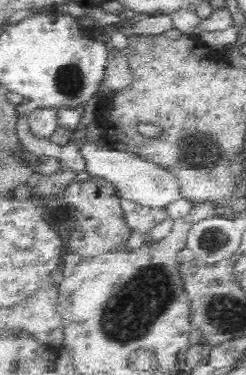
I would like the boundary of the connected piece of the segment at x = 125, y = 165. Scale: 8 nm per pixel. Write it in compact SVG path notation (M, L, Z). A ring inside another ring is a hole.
M85 104L78 109L61 109L57 111L57 125L61 129L69 131L71 143L78 147L80 156L85 159L85 171L89 175L106 180L114 186L122 199L137 203L146 208L161 210L166 208L169 203L182 198L178 178L175 174L165 170L163 167L156 165L136 154L117 151L109 148L101 141L87 141L83 137L77 137L79 131L79 120L83 115Z

